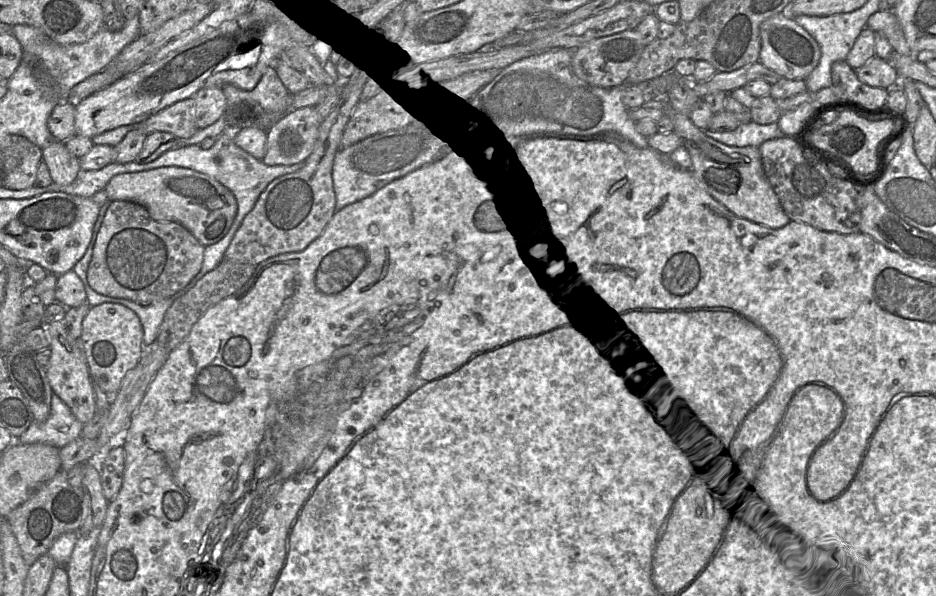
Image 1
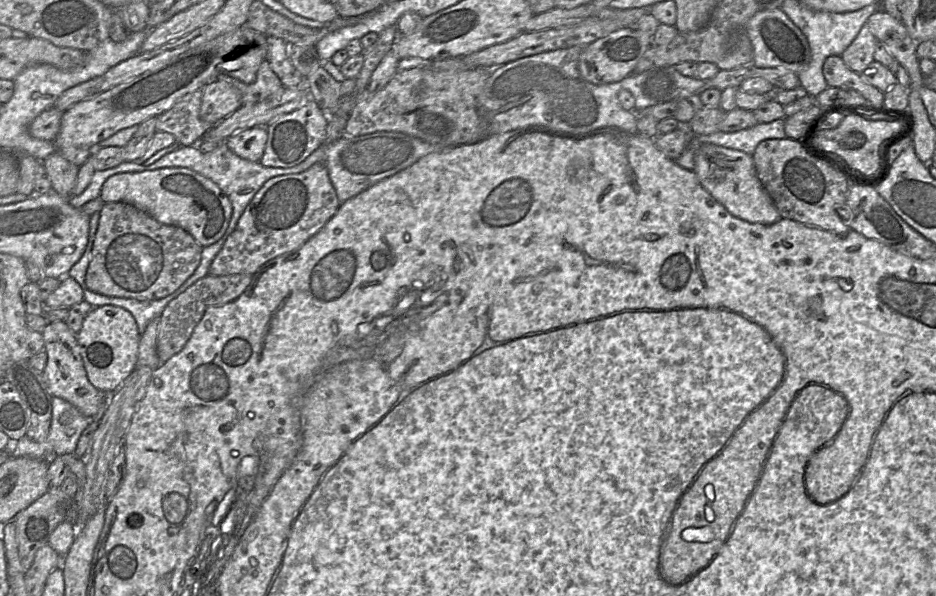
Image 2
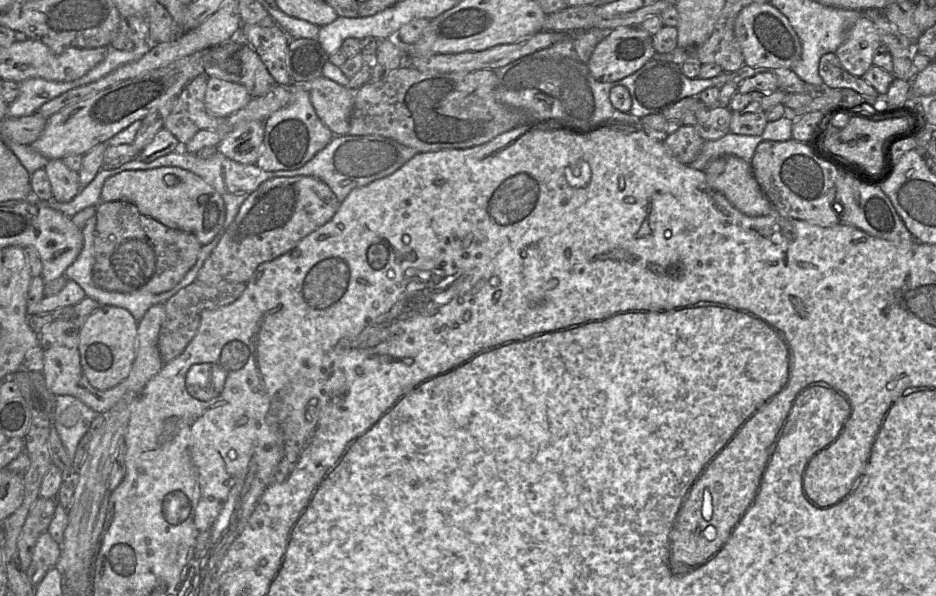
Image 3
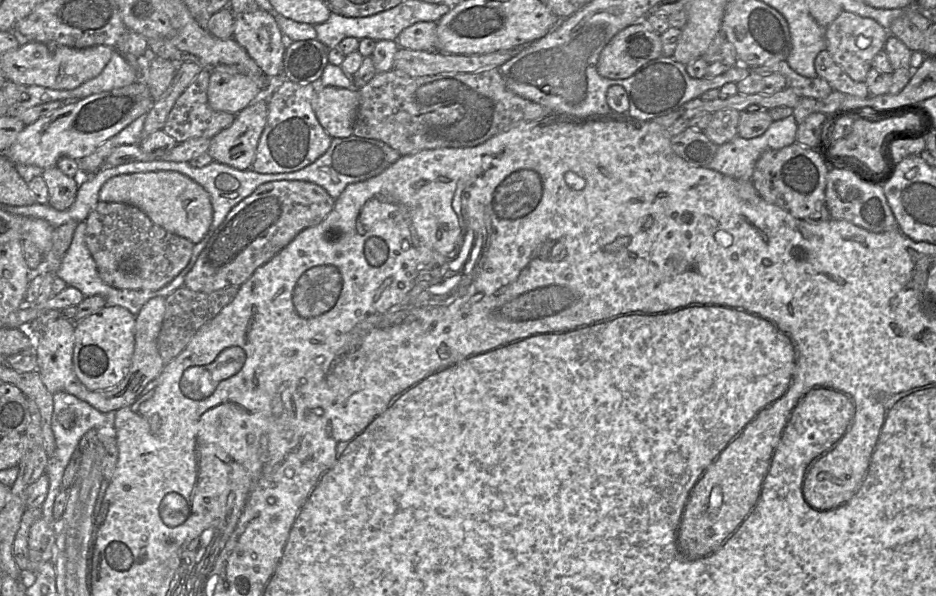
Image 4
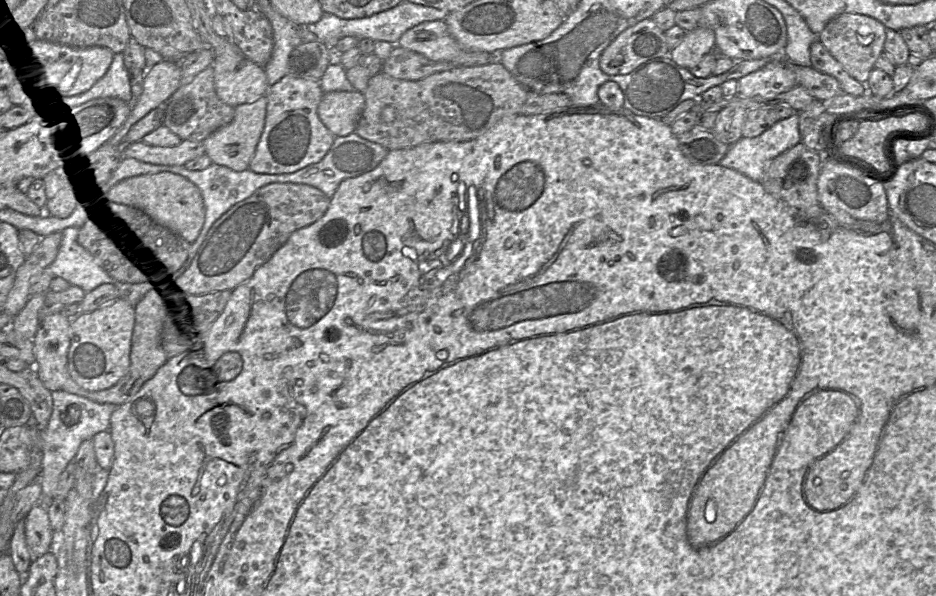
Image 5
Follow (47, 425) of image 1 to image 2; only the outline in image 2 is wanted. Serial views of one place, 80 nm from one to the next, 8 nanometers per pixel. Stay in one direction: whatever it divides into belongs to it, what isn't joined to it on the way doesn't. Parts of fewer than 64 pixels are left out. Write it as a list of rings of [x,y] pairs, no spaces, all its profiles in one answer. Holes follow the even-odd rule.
[[[54,396],[47,439],[36,442],[24,435],[15,442],[11,456],[45,459],[50,464],[58,455],[74,454],[78,440],[91,420],[93,418],[84,416],[67,400]]]

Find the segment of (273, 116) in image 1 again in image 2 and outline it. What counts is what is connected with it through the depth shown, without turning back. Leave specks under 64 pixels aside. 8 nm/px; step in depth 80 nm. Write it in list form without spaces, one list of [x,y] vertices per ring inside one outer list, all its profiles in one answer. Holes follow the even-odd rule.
[[[268,60],[261,63],[256,80],[251,84],[246,84],[226,74],[219,74],[216,79],[227,82],[240,90],[242,106],[263,101],[284,87]]]

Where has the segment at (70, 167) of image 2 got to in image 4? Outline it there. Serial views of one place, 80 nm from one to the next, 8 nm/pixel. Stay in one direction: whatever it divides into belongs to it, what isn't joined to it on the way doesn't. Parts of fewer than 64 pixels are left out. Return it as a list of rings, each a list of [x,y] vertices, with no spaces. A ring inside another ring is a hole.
[[[57,166],[43,170],[42,177],[46,182],[52,208],[65,211],[76,199],[80,178],[65,175]]]

